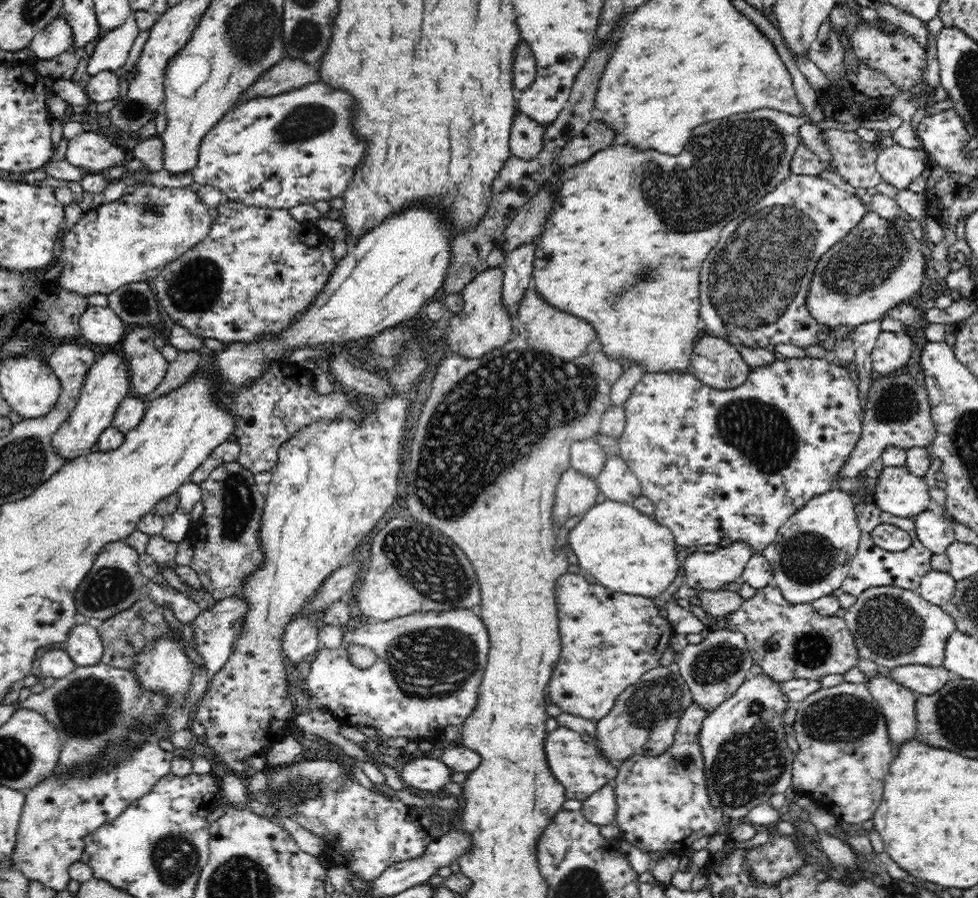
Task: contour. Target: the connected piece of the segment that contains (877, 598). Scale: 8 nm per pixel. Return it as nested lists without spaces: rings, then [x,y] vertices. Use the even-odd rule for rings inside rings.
[[[896,586],[866,588],[857,596],[856,602],[846,608],[843,619],[854,634],[859,656],[876,662],[879,668],[887,669],[910,664],[942,666],[948,636],[957,629],[954,618],[944,608],[924,600],[917,590],[906,590]]]

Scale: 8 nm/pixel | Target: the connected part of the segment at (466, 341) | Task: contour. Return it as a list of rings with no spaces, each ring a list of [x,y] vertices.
[[[502,266],[488,268],[480,272],[461,290],[465,308],[450,318],[445,332],[451,350],[464,358],[476,358],[492,352],[506,344],[516,333],[516,318],[512,317],[510,309],[504,305],[502,292],[504,270]]]

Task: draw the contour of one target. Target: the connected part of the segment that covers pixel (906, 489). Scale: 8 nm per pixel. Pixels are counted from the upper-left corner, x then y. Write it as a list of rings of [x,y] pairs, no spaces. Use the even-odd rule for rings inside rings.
[[[906,465],[882,467],[871,495],[880,511],[901,518],[915,518],[934,507],[927,482],[910,473]]]

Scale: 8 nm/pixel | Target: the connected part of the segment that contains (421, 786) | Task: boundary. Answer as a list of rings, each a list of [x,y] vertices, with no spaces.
[[[432,758],[412,759],[401,768],[400,779],[411,789],[429,793],[442,791],[442,787],[450,781],[453,772],[440,760]]]

